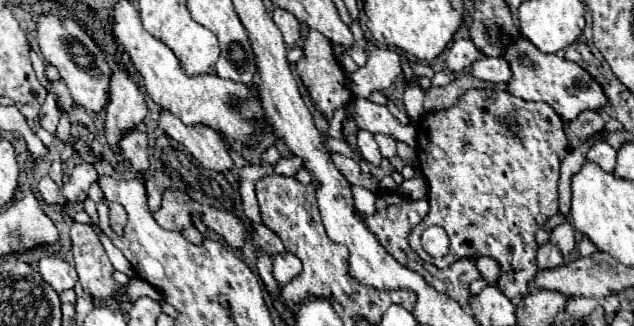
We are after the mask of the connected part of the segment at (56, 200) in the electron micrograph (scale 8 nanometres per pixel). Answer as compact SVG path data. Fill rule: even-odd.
M45 175L43 179L39 179L39 185L37 185L41 197L49 203L49 205L65 205L65 197L61 195L61 189L55 185L53 179L49 179L49 175Z

